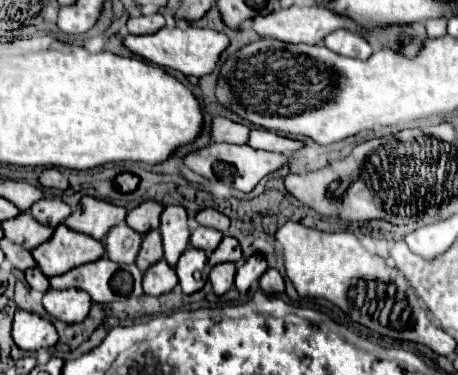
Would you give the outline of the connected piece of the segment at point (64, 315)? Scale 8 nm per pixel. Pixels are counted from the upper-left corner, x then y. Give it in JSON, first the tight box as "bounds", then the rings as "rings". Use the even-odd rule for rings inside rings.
{"bounds":[42,288,92,322],"rings":[[[66,288],[66,290],[48,290],[42,298],[46,312],[56,316],[62,322],[82,322],[92,306],[90,296],[80,288]]]}

